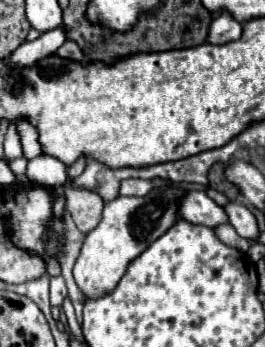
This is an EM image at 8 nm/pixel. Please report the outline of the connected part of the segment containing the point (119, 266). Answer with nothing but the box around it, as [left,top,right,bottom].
[74,188,184,300]

